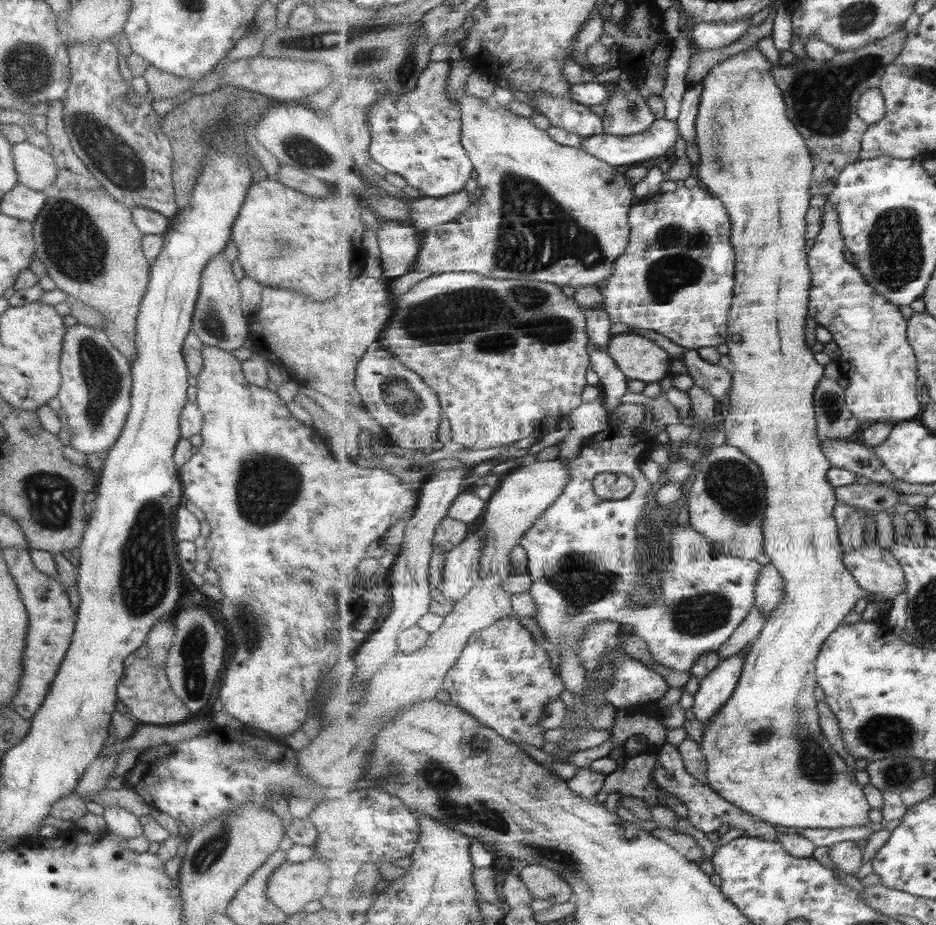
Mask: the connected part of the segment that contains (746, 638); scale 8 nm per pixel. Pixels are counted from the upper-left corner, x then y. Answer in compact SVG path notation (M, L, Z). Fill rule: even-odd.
M753 607L750 615L739 625L739 628L731 634L731 638L721 646L721 650L719 650L718 653L719 661L724 661L727 658L740 654L739 652L741 652L745 646L749 646L751 642L754 642L760 636L767 621L767 617L761 613L761 609Z

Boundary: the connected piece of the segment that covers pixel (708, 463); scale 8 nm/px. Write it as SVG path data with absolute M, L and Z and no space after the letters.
M720 445L710 449L708 456L703 457L696 465L697 471L690 480L690 489L686 500L690 514L689 522L693 529L703 533L707 539L721 550L731 555L743 555L746 559L756 560L765 556L765 511L767 511L767 491L763 472L760 466L743 454L735 445Z

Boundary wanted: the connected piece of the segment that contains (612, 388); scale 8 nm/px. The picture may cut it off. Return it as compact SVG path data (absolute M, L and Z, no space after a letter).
M591 348L592 369L599 376L599 389L605 396L606 410L610 413L621 406L621 396L629 390L630 378L619 368L616 360L607 351Z

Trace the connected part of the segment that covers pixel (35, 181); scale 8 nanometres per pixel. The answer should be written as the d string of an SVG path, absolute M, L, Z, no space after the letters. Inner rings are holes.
M27 140L11 145L16 182L36 191L51 191L51 183L57 175L53 158Z

